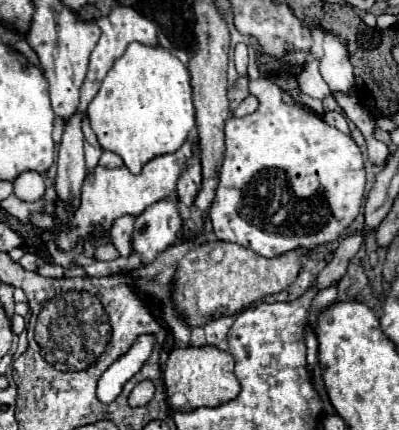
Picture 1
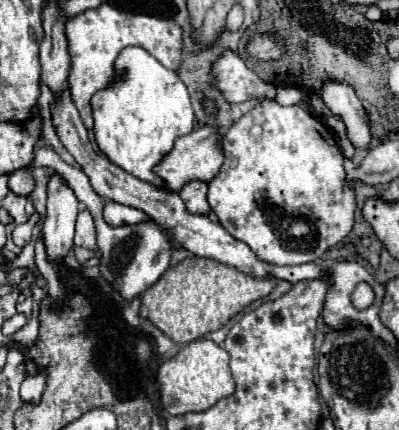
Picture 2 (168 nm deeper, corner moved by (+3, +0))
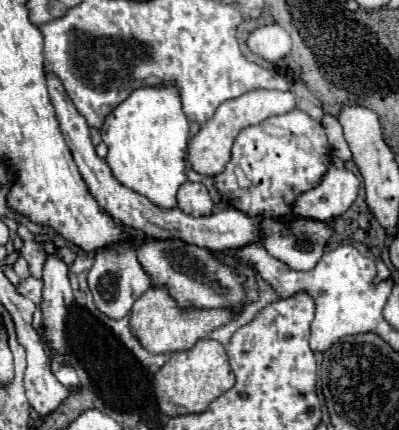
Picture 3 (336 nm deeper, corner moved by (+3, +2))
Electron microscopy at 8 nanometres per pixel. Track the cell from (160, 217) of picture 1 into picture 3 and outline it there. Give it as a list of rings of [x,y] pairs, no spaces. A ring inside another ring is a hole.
[[[120,243],[120,245],[108,247],[108,249],[96,253],[94,265],[88,271],[88,289],[92,293],[92,299],[94,299],[94,305],[98,311],[102,311],[110,319],[122,319],[130,313],[134,301],[146,289],[150,289],[150,277],[138,263],[134,247],[130,243]]]

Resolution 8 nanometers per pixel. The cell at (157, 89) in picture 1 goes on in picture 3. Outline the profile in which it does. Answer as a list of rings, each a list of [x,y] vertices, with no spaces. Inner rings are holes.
[[[142,87],[136,89],[126,101],[122,101],[102,125],[102,141],[108,145],[108,163],[114,177],[130,187],[132,191],[148,197],[160,209],[176,207],[176,193],[182,183],[188,181],[186,175],[186,145],[188,145],[188,119],[180,107],[180,95],[176,87]]]

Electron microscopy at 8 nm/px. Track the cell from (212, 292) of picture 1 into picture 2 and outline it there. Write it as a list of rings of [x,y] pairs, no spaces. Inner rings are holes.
[[[186,257],[184,261],[170,267],[158,283],[154,283],[142,295],[142,317],[150,319],[158,329],[162,329],[174,343],[190,343],[194,339],[204,337],[210,331],[226,325],[230,317],[248,307],[256,299],[268,297],[276,287],[276,279],[256,279],[248,277],[234,267],[212,259]]]

